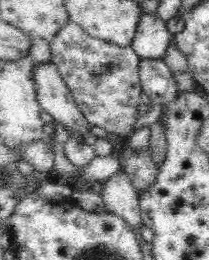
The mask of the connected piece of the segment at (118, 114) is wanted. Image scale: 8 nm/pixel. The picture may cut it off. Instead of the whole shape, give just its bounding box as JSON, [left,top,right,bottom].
[52,22,142,136]

